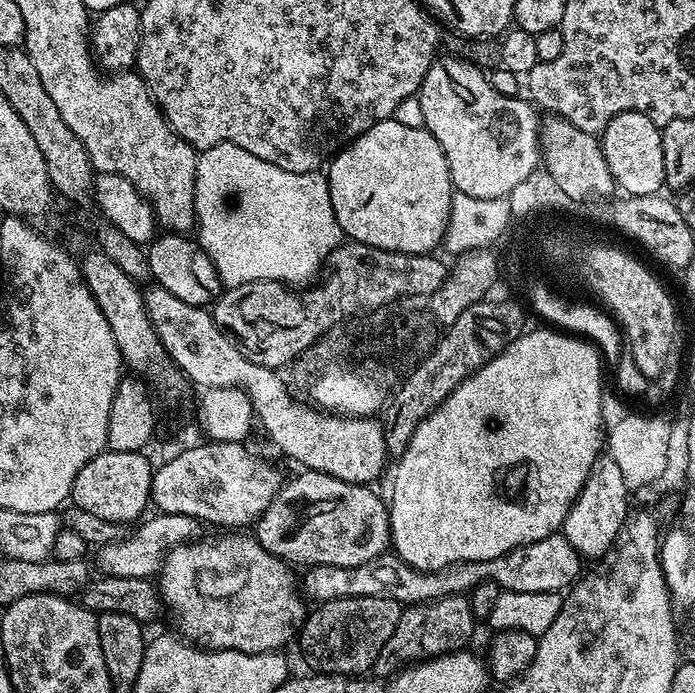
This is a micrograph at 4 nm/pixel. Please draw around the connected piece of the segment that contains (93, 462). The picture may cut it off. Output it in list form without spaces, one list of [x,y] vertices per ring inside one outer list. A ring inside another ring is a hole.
[[[99,452],[90,458],[90,462],[86,462],[86,466],[82,466],[82,470],[78,470],[72,487],[71,503],[98,518],[106,518],[106,522],[128,526],[131,520],[139,521],[149,511],[147,508],[150,508],[152,498],[154,464],[146,457],[144,452]]]

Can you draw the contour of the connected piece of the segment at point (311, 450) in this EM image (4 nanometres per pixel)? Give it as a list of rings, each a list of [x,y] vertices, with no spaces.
[[[159,286],[143,289],[146,314],[162,342],[168,357],[185,377],[188,376],[197,384],[197,389],[205,388],[240,388],[248,395],[254,409],[255,419],[264,427],[264,432],[289,456],[297,460],[301,469],[309,472],[330,474],[334,478],[342,478],[342,482],[371,485],[384,472],[384,463],[390,460],[386,450],[384,426],[379,419],[367,416],[338,416],[323,411],[311,403],[299,404],[292,400],[292,394],[284,385],[281,373],[275,368],[256,365],[235,344],[232,337],[216,325],[213,313],[207,307],[190,302],[182,302],[182,298],[174,298],[170,290]]]

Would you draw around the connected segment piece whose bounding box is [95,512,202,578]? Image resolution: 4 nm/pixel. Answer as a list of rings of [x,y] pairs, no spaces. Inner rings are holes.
[[[165,512],[149,515],[140,526],[141,528],[133,536],[132,533],[125,535],[124,539],[108,544],[95,553],[96,564],[101,568],[101,573],[104,576],[117,576],[118,578],[155,577],[163,566],[164,559],[168,557],[168,551],[180,544],[187,544],[188,541],[197,539],[199,532],[196,531],[202,528],[201,521],[183,516],[183,514],[166,514]]]

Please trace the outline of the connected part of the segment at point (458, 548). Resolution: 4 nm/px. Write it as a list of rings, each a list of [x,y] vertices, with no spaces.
[[[540,326],[533,332],[529,330],[521,331],[516,339],[512,340],[505,346],[501,352],[495,356],[490,362],[486,362],[474,374],[467,376],[459,386],[451,394],[448,395],[442,403],[432,411],[425,420],[414,430],[414,438],[410,438],[410,446],[406,446],[406,450],[395,461],[396,473],[392,476],[392,497],[387,497],[386,503],[388,506],[388,517],[390,518],[390,534],[392,542],[390,545],[391,551],[399,556],[402,562],[406,562],[411,568],[417,568],[423,572],[436,572],[440,568],[448,568],[451,564],[465,564],[466,562],[486,562],[493,560],[499,556],[504,556],[510,550],[515,548],[524,548],[530,542],[538,542],[547,536],[557,535],[564,527],[564,519],[570,510],[570,506],[578,498],[578,494],[582,490],[582,486],[586,482],[586,478],[590,474],[590,470],[594,466],[597,456],[601,455],[602,445],[606,440],[606,420],[604,424],[604,380],[600,377],[600,364],[602,365],[602,356],[597,351],[595,344],[583,339],[578,335],[569,334],[566,331],[557,330],[552,326]]]

